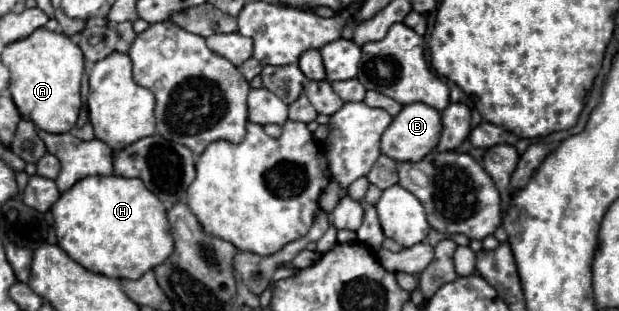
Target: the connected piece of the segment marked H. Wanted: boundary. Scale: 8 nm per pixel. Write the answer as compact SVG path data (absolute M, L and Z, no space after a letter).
M86 176L52 206L58 246L84 268L110 278L136 280L162 264L174 250L166 208L140 178Z

